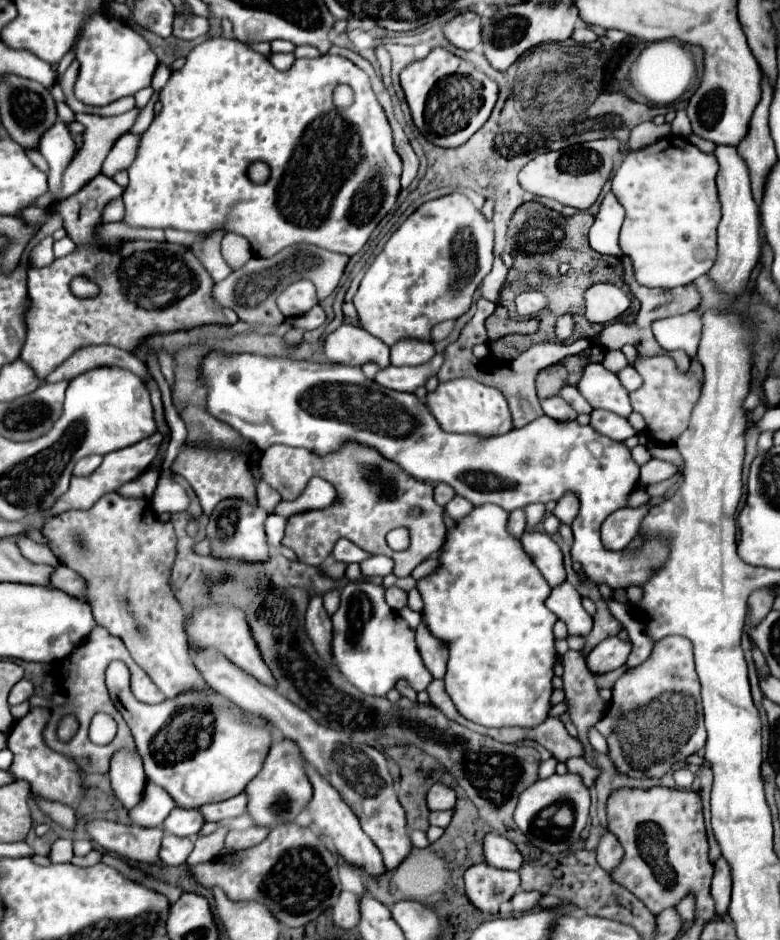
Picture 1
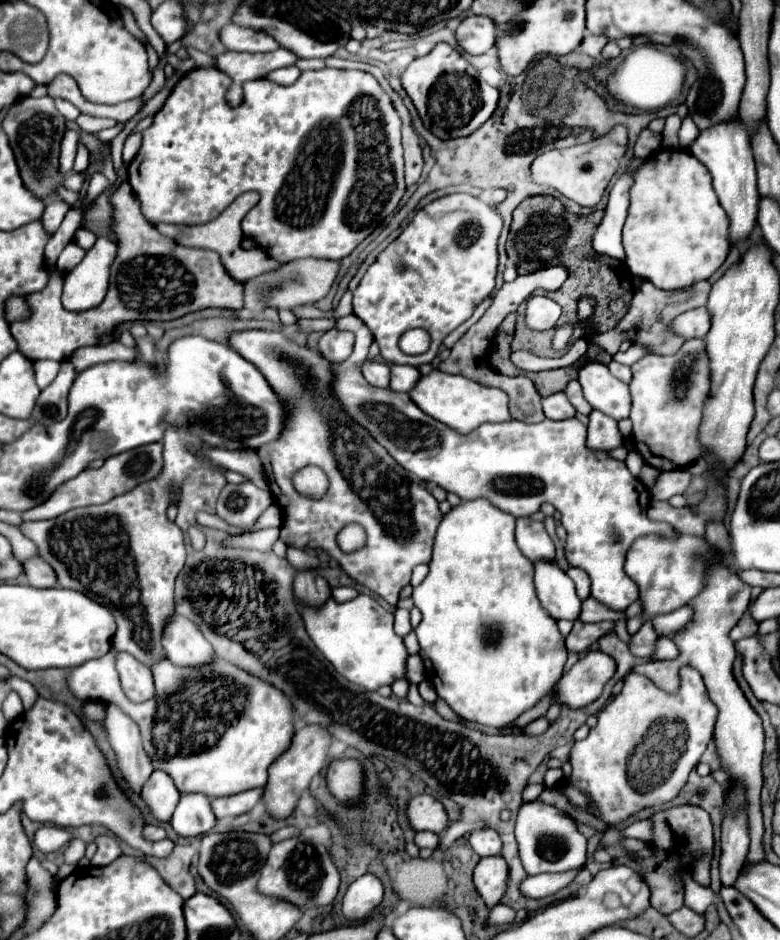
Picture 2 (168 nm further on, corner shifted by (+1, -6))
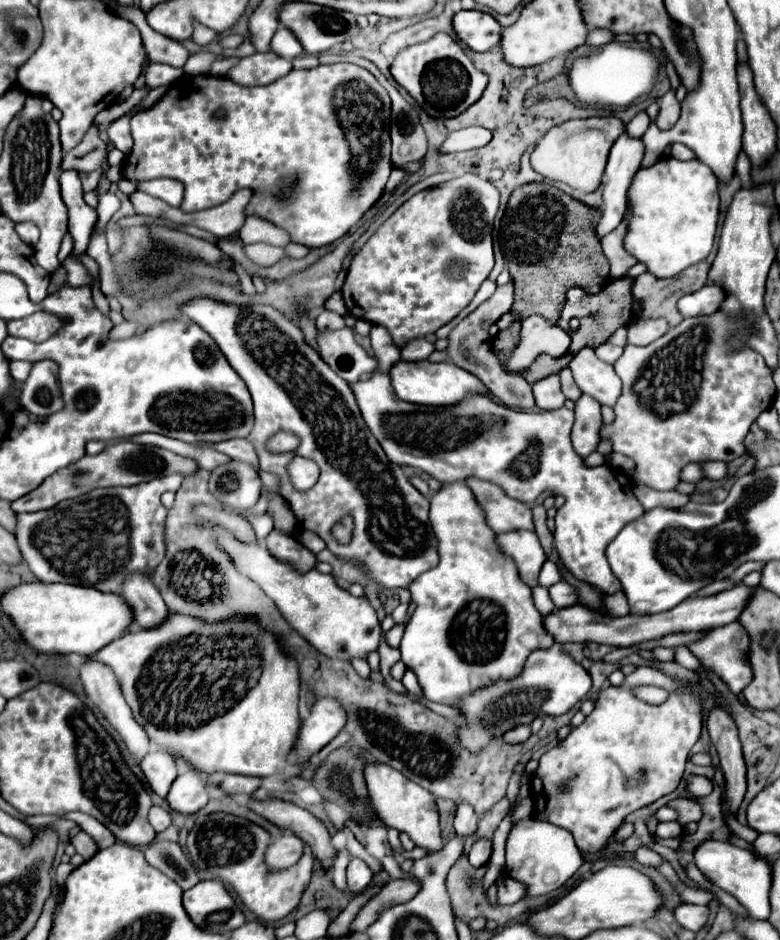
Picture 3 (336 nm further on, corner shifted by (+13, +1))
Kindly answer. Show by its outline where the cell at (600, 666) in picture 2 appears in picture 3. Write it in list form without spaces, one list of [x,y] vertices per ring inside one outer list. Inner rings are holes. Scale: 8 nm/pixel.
[[[558,643],[552,649],[538,649],[528,657],[520,677],[512,681],[500,679],[494,685],[464,697],[464,703],[460,707],[464,711],[466,725],[458,731],[460,741],[464,741],[464,745],[468,745],[470,749],[478,751],[478,747],[484,747],[490,741],[490,737],[502,735],[504,731],[516,725],[532,723],[532,719],[540,713],[562,715],[570,711],[580,699],[584,699],[590,687],[592,679],[586,673],[586,669],[580,663],[576,663],[570,655],[562,653],[562,647]]]

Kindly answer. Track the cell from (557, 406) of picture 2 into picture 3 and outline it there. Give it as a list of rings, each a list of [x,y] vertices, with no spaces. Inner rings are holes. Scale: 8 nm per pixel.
[[[550,375],[546,379],[540,379],[532,385],[532,391],[534,391],[534,399],[536,399],[536,405],[540,409],[560,409],[566,401],[566,397],[562,395],[560,391],[560,379],[558,375]]]

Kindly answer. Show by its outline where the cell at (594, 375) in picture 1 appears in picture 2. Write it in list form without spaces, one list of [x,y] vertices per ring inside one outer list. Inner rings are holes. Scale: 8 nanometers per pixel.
[[[592,362],[580,370],[578,382],[582,384],[584,398],[590,402],[592,408],[612,416],[614,420],[628,418],[630,414],[630,392],[628,384],[618,380],[610,374],[610,370],[600,364]]]

